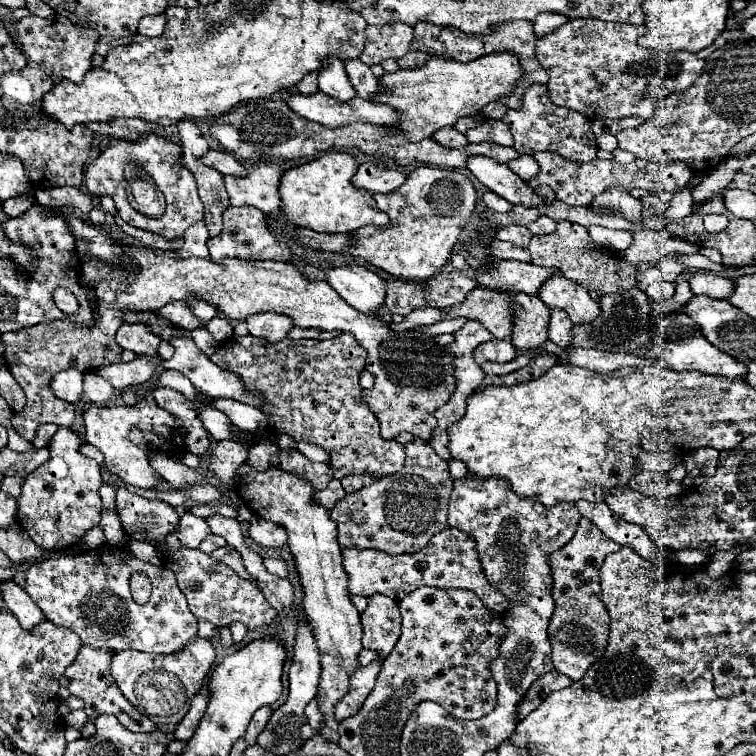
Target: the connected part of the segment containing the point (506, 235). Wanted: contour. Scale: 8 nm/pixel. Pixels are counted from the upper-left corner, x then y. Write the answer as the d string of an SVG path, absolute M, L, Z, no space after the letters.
M504 226L504 228L500 228L498 238L514 242L514 244L520 244L520 246L526 248L528 240L532 238L532 232L528 232L526 226Z

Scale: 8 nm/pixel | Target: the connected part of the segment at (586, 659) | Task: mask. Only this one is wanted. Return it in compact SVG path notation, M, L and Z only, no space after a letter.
M582 518L574 538L560 550L552 554L552 576L554 588L552 596L556 610L550 618L548 638L552 644L552 664L556 672L566 674L572 680L580 680L584 672L604 654L608 644L608 610L600 600L600 578L598 568L602 566L606 554L618 552L620 546L612 542L596 524Z

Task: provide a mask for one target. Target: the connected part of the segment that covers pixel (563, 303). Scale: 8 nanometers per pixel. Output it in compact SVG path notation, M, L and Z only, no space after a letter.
M554 276L554 280L548 280L544 288L540 288L540 300L548 308L564 310L572 324L588 324L594 318L600 316L600 304L590 298L588 290L574 284L566 276Z

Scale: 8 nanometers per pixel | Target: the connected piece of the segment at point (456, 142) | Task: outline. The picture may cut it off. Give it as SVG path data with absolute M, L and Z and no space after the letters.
M440 128L440 132L432 134L430 136L434 142L438 142L440 146L446 146L446 148L464 148L468 144L466 136L456 132L454 128Z

